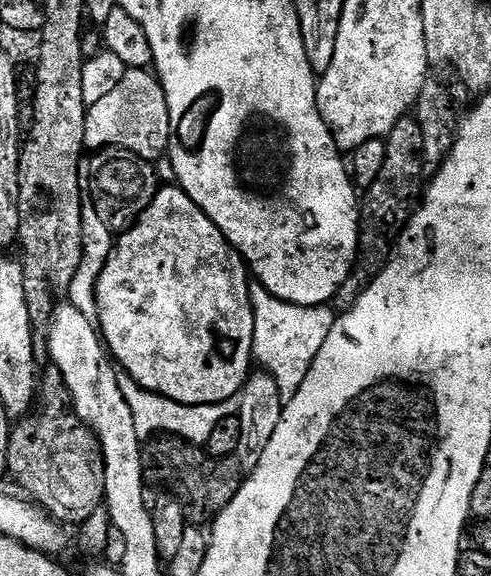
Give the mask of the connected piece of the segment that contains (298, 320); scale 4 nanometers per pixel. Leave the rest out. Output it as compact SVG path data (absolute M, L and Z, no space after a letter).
M259 283L250 284L249 298L255 315L253 360L275 379L282 398L291 398L299 391L303 379L307 379L307 371L311 371L311 363L315 363L319 347L323 347L323 343L327 343L327 335L331 335L334 310L329 305L292 305L271 295L271 291Z

